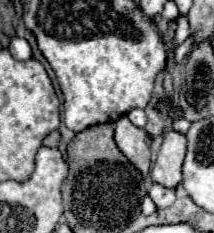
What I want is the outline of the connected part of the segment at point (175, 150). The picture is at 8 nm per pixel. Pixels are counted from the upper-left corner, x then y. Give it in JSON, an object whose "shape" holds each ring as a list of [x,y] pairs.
{"shape":[[[170,131],[166,133],[158,159],[150,171],[150,177],[154,183],[164,185],[164,187],[178,187],[182,183],[182,163],[184,163],[184,155],[186,155],[186,137]]]}

